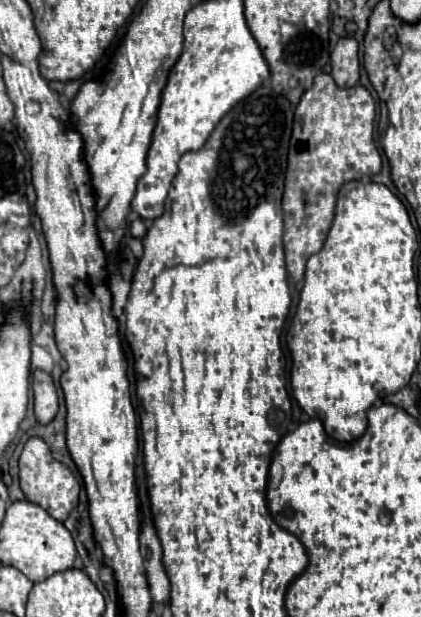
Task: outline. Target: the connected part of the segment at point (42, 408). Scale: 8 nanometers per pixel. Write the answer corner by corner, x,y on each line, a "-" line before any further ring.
34,371
32,377
32,389
34,389
34,413
38,423
48,425
58,411
58,395
54,381
50,373
44,371

